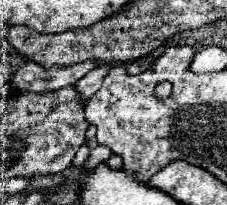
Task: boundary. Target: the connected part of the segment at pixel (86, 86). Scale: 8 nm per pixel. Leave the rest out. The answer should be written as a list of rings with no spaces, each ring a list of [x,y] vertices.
[[[102,64],[102,66],[94,68],[90,74],[86,74],[82,80],[76,82],[76,86],[78,86],[78,90],[80,90],[80,96],[82,96],[82,102],[84,102],[86,98],[90,98],[94,92],[98,92],[98,88],[102,86],[104,78],[108,76],[110,68],[112,68],[112,64]]]

